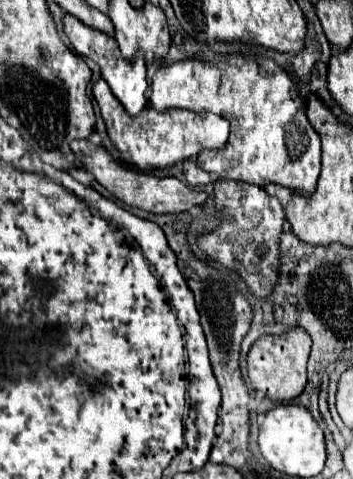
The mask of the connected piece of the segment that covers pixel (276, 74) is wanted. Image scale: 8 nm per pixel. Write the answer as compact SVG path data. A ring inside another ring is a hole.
M243 53L221 57L215 63L203 57L189 57L157 69L151 89L153 91L149 101L157 111L165 111L169 107L183 107L191 111L211 111L231 119L231 133L227 143L219 151L201 151L201 155L197 157L197 163L205 171L217 173L221 179L245 181L259 187L265 187L267 183L279 183L301 193L311 193L315 189L315 181L321 171L321 139L307 119L307 107L303 97L299 95L297 83L275 61Z

